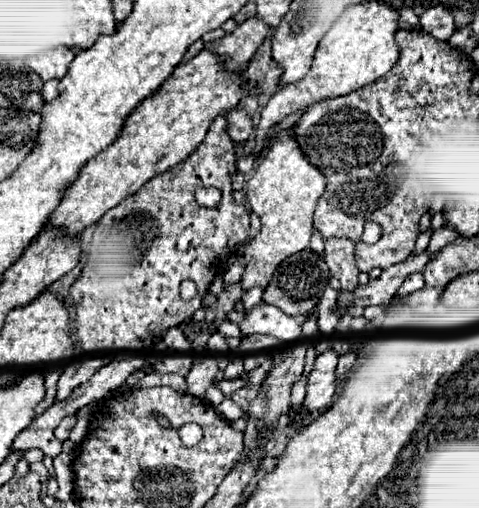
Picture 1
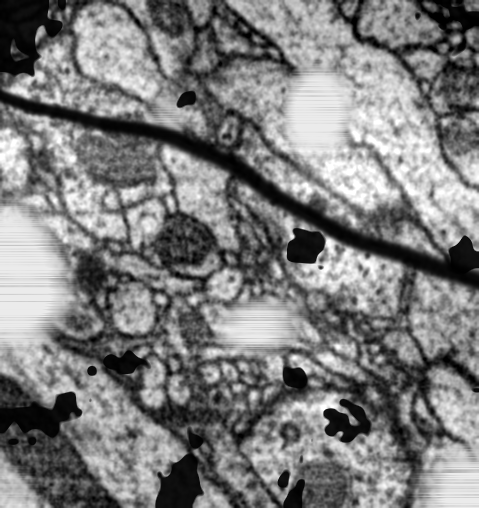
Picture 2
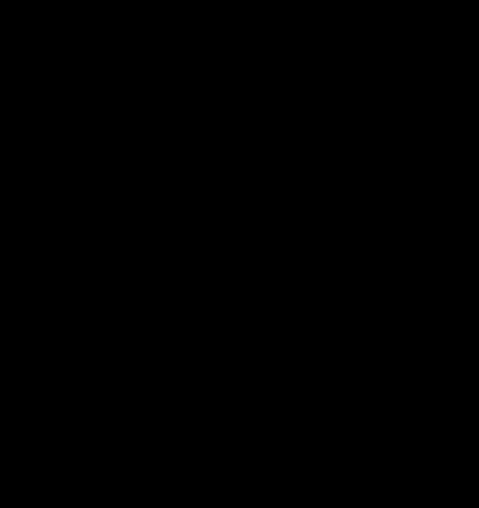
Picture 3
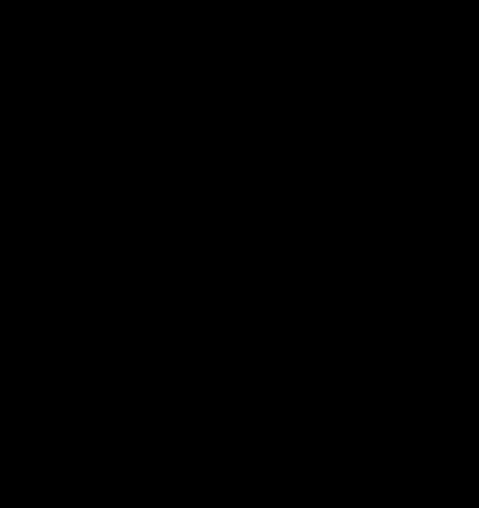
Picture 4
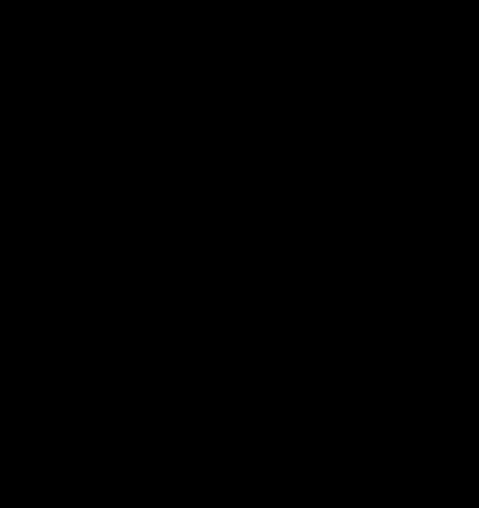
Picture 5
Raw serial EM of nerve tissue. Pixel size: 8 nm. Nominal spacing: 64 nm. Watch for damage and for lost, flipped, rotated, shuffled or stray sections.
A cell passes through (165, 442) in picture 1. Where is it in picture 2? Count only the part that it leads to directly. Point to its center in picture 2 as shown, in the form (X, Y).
(348, 472)

